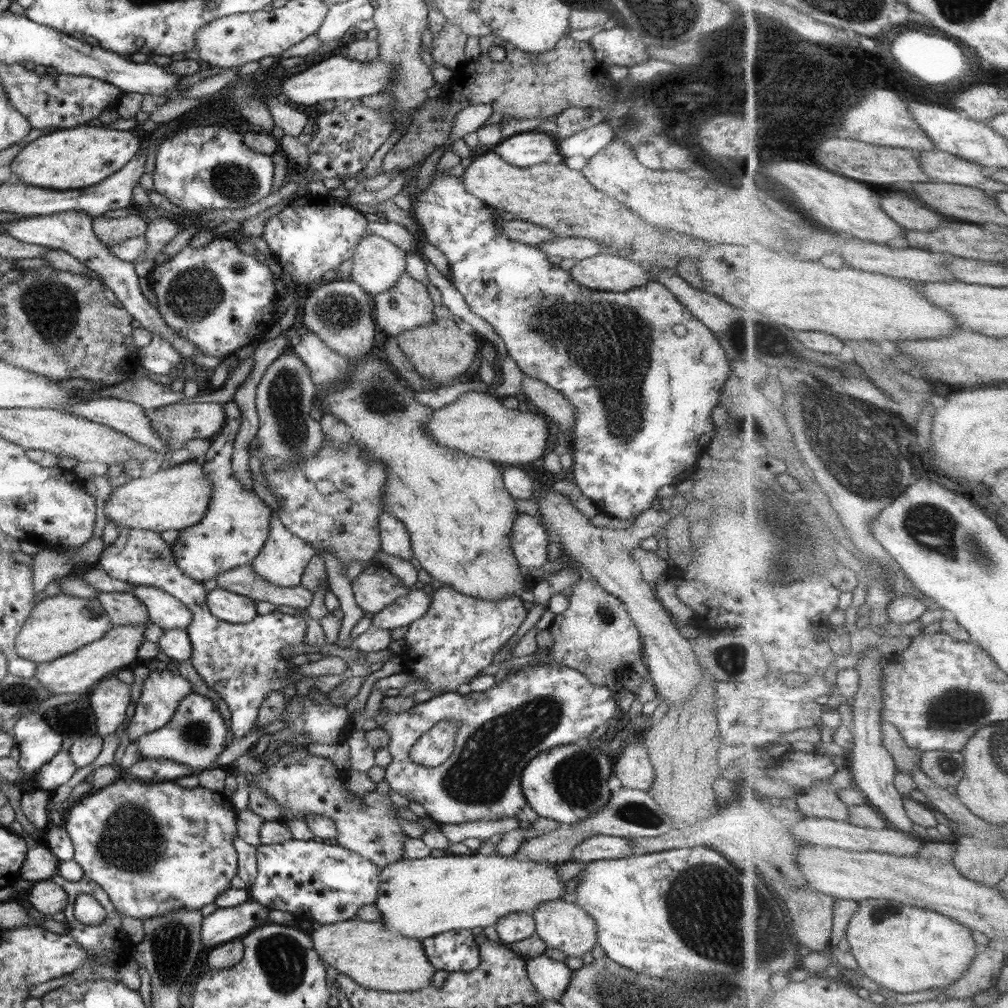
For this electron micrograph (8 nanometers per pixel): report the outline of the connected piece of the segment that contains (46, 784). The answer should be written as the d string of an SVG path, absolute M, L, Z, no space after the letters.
M61 749L39 770L35 778L35 786L38 789L54 791L62 784L66 784L76 769L77 766L70 753Z

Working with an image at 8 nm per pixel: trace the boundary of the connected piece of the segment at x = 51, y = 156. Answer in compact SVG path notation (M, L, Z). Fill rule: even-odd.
M80 125L50 131L22 148L8 167L16 181L30 186L59 191L85 189L126 166L140 150L140 140L142 141L141 137L134 130L98 126Z

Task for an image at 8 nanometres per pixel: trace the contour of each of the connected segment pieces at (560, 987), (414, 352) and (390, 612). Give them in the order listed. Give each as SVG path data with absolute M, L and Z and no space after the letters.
M546 954L534 956L525 962L527 977L540 996L541 1001L558 1002L568 988L572 970L564 962L552 960Z
M435 317L424 326L395 335L395 339L416 372L440 385L448 384L456 376L466 372L478 354L478 347L480 349L473 331L464 327L457 319L447 317Z
M418 585L380 612L372 613L371 624L388 629L408 626L426 614L431 600L432 596Z

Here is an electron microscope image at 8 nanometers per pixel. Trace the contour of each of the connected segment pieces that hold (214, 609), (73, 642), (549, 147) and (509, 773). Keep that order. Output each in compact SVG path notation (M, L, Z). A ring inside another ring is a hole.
M219 587L207 592L206 601L210 612L227 623L246 624L259 615L254 600Z
M68 594L47 597L35 604L28 620L22 625L15 640L15 656L35 663L50 662L100 640L112 627L108 613L97 599L82 600Z
M540 130L516 133L494 146L494 152L508 164L528 168L546 163L552 153L559 153L559 140Z
M541 663L540 666L524 666L507 675L500 685L494 684L486 691L471 691L467 695L458 692L439 694L425 702L413 705L406 712L387 713L379 711L373 716L380 729L388 732L390 740L387 749L392 755L390 764L385 768L385 778L392 791L407 796L408 800L424 806L427 819L443 824L462 824L475 820L495 820L512 818L522 813L527 805L521 786L520 775L526 765L537 754L550 751L562 744L588 741L594 730L613 718L620 710L617 692L606 685L595 685L586 675L562 664ZM450 719L460 722L456 733L453 753L440 766L428 768L416 764L410 758L410 749L416 741L434 728L438 722Z

